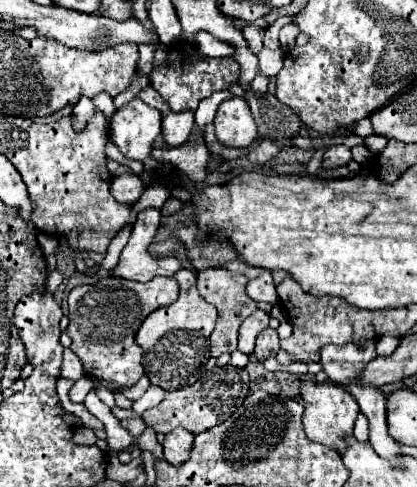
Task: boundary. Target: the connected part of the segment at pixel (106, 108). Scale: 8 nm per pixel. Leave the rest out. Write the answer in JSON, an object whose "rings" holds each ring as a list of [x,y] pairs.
{"rings":[[[101,93],[99,97],[95,97],[95,99],[93,99],[93,103],[95,103],[95,105],[97,105],[97,109],[105,115],[105,119],[111,119],[111,117],[113,117],[113,113],[115,113],[113,97],[109,97],[109,99],[107,99],[107,95],[105,95],[105,93]]]}

